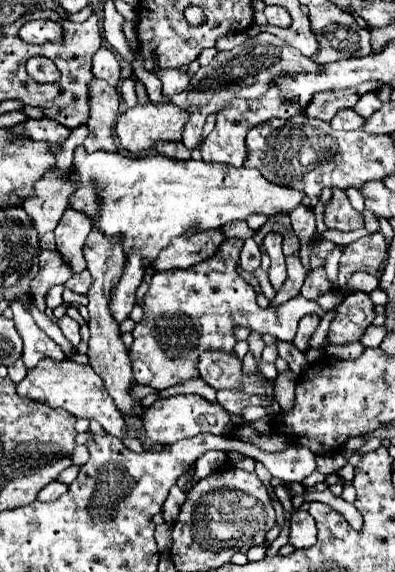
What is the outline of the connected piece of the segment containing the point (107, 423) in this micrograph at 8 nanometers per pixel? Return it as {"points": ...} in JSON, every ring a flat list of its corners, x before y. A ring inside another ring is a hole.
{"points":[[44,358,38,362,38,366,30,368,26,378,22,382,18,382,16,386,18,386,20,396,32,398,36,402,44,402,46,406,52,406,52,408,62,408,62,410,74,414,76,418,98,420,102,424,102,428,112,436,122,438,126,434,124,418,122,418,120,410,116,408,116,404,112,402,110,394,104,390,104,382,100,382,100,376,92,370,92,366,76,364,70,358,66,358,62,362]]}

